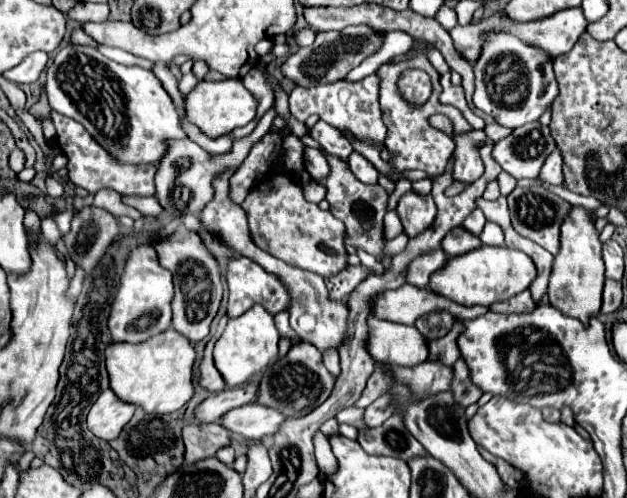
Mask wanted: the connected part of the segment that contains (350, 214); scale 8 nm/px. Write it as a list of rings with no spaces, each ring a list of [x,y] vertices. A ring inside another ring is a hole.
[[[329,157],[329,165],[331,165],[331,173],[327,175],[325,181],[321,181],[325,187],[327,187],[327,201],[331,205],[331,213],[341,219],[347,227],[347,235],[345,235],[345,243],[347,245],[353,245],[353,247],[359,247],[363,251],[367,251],[369,255],[375,255],[375,257],[381,257],[381,263],[383,267],[391,267],[391,257],[383,255],[383,249],[385,249],[385,223],[383,223],[383,217],[387,213],[387,195],[385,195],[385,189],[379,187],[379,185],[363,185],[355,179],[355,175],[349,171],[349,167],[337,159],[337,157]]]

